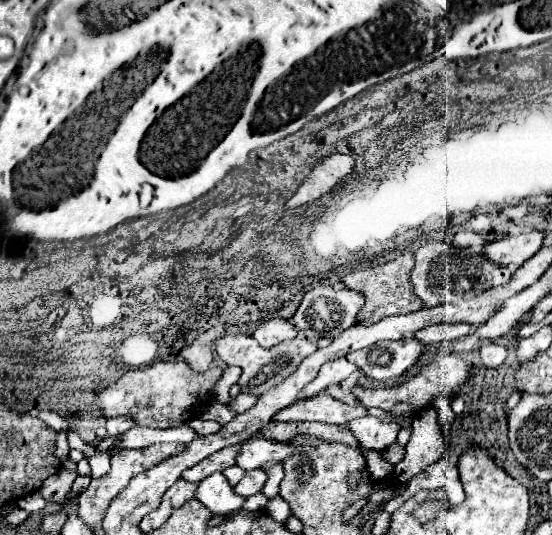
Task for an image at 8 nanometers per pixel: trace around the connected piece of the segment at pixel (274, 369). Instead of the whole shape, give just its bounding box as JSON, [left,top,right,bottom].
[216,333,316,395]

